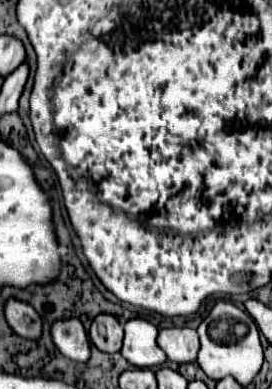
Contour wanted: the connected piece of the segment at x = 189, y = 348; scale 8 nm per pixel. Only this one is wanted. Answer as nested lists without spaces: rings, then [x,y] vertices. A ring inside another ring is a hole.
[[[164,328],[158,334],[158,346],[172,362],[194,362],[200,342],[192,328]]]

